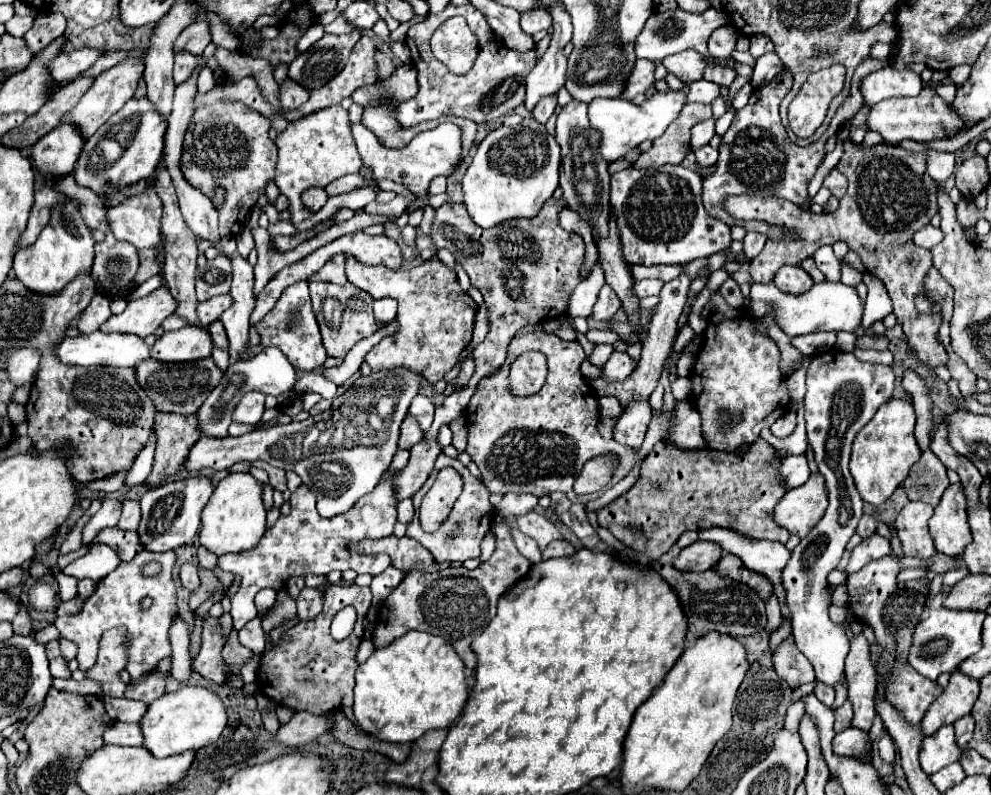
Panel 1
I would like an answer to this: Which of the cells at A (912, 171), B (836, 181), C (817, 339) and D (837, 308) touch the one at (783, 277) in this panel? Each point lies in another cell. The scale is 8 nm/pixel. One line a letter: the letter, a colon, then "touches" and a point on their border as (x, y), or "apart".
A: touches (782, 266)
B: apart
C: apart
D: touches (790, 294)

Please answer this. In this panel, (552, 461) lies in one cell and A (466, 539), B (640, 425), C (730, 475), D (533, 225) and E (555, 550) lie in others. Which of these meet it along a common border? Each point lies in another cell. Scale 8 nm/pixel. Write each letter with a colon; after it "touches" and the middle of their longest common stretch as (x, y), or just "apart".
A: touches (485, 486)
B: touches (642, 440)
C: touches (652, 448)
D: touches (495, 369)
E: apart

